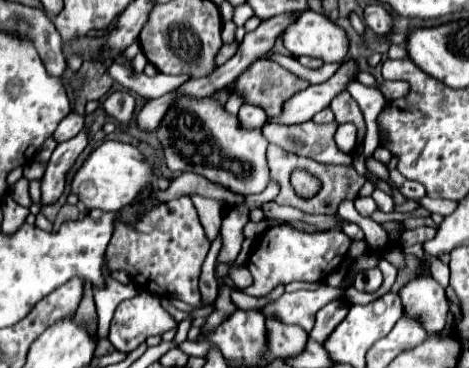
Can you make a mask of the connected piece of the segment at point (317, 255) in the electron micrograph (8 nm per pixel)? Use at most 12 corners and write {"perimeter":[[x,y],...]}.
{"perimeter":[[267,229],[249,257],[265,297],[291,281],[323,281],[349,251],[343,231]]}

